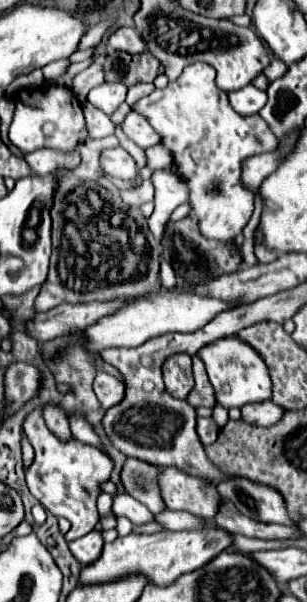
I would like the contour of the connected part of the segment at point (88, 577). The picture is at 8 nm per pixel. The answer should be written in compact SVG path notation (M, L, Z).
M197 528L197 530L179 530L179 532L153 532L153 534L129 534L117 538L111 544L103 546L103 554L91 566L81 570L81 584L93 582L111 582L125 574L145 574L151 584L169 586L181 574L193 572L213 560L217 554L227 550L233 544L233 536L223 528Z

